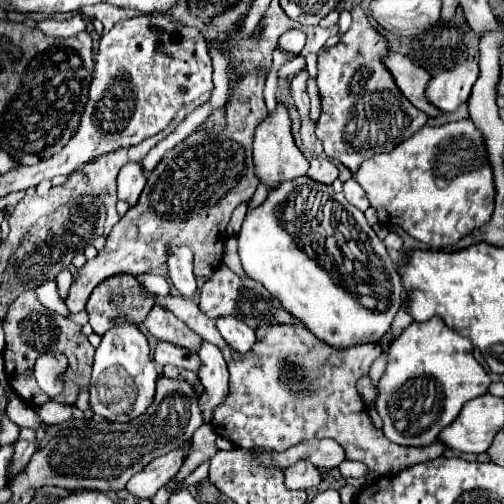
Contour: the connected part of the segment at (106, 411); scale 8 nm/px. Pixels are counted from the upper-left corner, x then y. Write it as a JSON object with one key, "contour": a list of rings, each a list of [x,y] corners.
{"contour":[[[134,324],[114,326],[102,336],[94,356],[94,370],[90,378],[90,410],[112,424],[124,424],[142,416],[154,400],[154,386],[158,372],[150,358],[146,336]]]}

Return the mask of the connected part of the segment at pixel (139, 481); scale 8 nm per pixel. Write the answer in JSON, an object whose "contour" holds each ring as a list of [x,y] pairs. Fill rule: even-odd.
{"contour":[[[172,450],[172,452],[152,460],[148,466],[144,466],[140,470],[140,474],[132,476],[132,480],[126,486],[128,494],[132,494],[136,498],[152,500],[156,490],[160,490],[160,486],[166,486],[166,482],[180,470],[182,460],[186,456],[188,456],[188,450]]]}

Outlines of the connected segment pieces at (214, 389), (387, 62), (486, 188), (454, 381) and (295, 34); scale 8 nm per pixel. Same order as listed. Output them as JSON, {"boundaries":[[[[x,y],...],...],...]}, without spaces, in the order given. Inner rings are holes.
{"boundaries":[[[[202,342],[198,358],[200,358],[200,370],[196,372],[196,376],[204,388],[198,400],[198,408],[202,410],[204,422],[210,424],[214,408],[220,406],[220,402],[224,402],[228,394],[228,368],[222,358],[222,352],[210,342]]],[[[388,52],[384,56],[384,66],[388,66],[388,72],[394,76],[396,86],[400,88],[400,92],[424,114],[428,116],[440,116],[442,112],[436,110],[432,104],[428,104],[424,92],[426,86],[430,82],[430,74],[426,70],[422,70],[420,66],[412,64],[406,56],[398,54],[398,52]]],[[[470,118],[442,126],[424,126],[392,152],[368,158],[354,174],[354,180],[366,192],[382,224],[400,226],[432,250],[460,240],[456,230],[460,218],[472,218],[478,228],[490,220],[494,210],[492,164],[488,162],[484,136]]],[[[442,318],[412,322],[388,348],[388,364],[378,384],[376,410],[384,422],[382,432],[390,442],[400,446],[428,446],[438,440],[442,428],[456,420],[462,406],[486,394],[490,384],[492,380],[474,358],[474,346],[468,338],[450,330]],[[424,404],[432,404],[428,414]]],[[[292,29],[284,33],[278,41],[278,45],[293,53],[300,53],[306,43],[306,34],[300,30]]]]}

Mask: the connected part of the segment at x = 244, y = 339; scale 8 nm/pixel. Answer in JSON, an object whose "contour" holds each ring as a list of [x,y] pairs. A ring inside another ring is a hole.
{"contour":[[[222,316],[222,318],[216,320],[216,326],[218,326],[222,338],[224,338],[234,350],[238,350],[238,352],[248,352],[248,350],[254,346],[254,342],[256,342],[254,330],[252,330],[248,324],[240,322],[238,318]]]}

